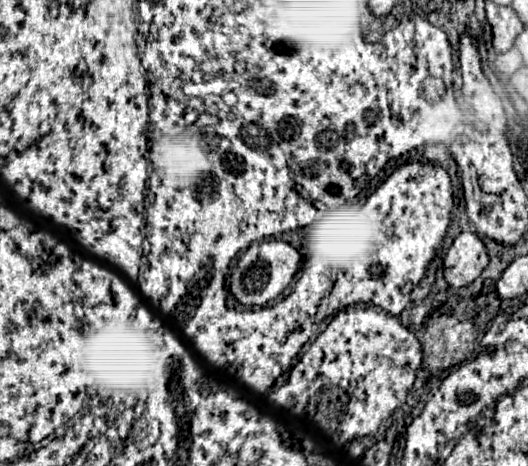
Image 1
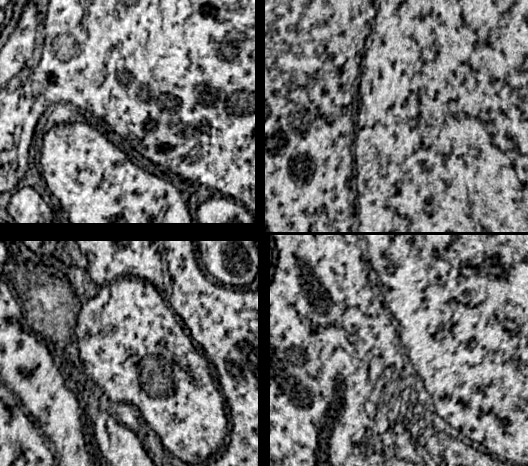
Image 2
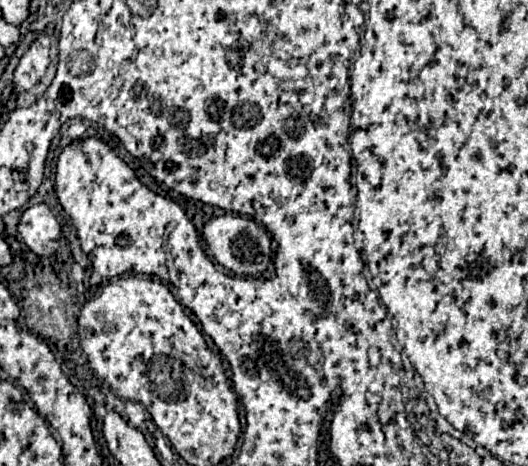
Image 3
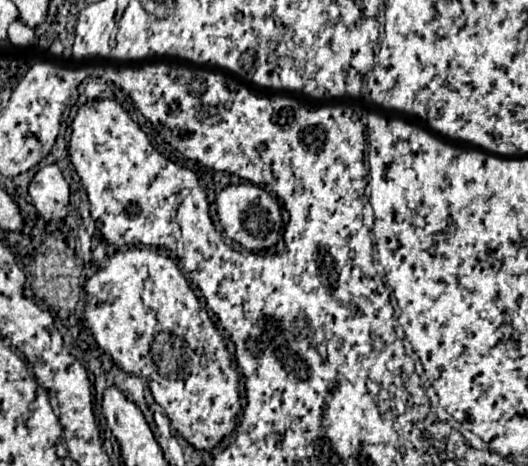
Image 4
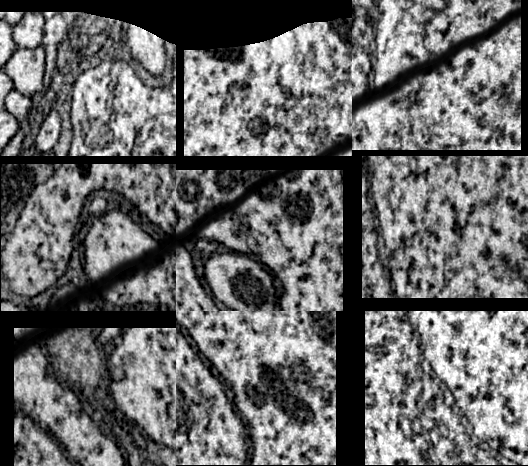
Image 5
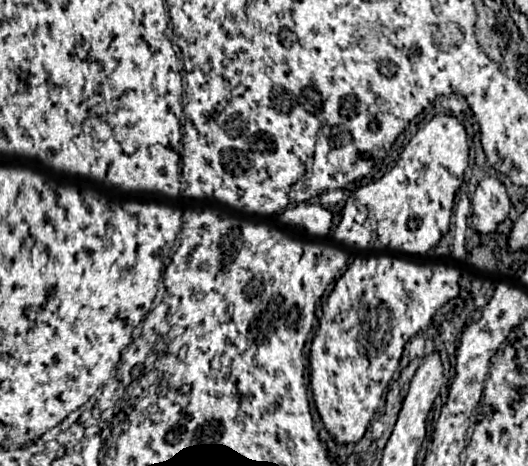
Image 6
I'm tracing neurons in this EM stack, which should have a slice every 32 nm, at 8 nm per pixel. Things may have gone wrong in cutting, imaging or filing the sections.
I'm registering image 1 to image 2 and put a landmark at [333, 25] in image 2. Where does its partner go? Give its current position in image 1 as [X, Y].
[174, 55]

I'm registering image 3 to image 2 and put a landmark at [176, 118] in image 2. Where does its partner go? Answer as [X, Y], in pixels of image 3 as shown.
[183, 133]

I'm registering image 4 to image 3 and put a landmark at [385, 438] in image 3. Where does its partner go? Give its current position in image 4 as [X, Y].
[382, 426]

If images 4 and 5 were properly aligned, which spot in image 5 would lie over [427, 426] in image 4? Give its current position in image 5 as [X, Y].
[463, 456]

